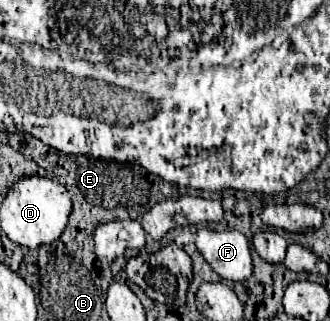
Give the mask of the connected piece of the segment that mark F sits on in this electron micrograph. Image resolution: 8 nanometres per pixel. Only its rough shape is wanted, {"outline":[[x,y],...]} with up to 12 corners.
{"outline":[[202,229],[196,249],[224,281],[250,279],[240,231]]}

